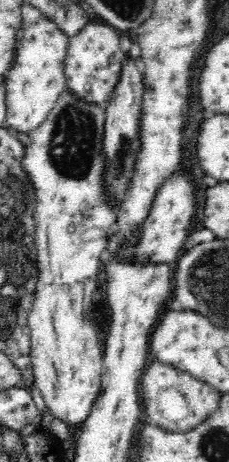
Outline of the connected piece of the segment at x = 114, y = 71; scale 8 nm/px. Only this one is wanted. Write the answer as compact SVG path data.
M92 17L73 36L70 36L65 60L66 87L73 89L81 99L106 105L119 80L125 54L119 47L117 28Z

